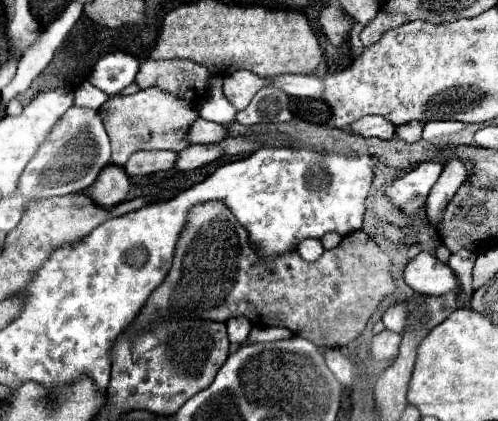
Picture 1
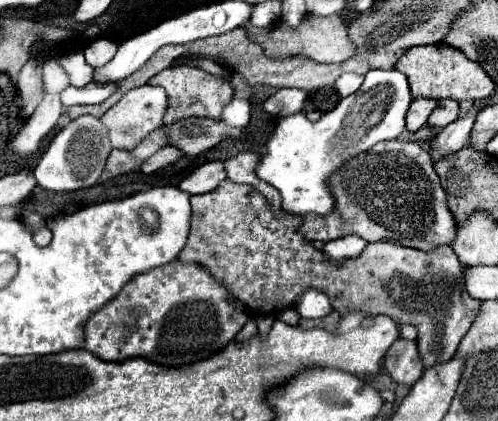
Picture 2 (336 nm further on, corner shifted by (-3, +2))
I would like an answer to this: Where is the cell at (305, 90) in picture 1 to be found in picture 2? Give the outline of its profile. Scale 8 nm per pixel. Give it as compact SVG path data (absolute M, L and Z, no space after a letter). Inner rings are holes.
M345 73L337 79L335 83L335 89L339 91L341 97L347 97L347 95L353 95L363 83L363 77L361 75L355 75L355 73Z

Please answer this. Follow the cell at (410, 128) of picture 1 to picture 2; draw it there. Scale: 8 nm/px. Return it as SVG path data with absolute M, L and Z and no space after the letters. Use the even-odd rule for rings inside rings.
M443 99L437 103L437 109L431 113L427 125L443 129L445 125L453 123L457 117L459 117L459 103L451 101L451 99Z

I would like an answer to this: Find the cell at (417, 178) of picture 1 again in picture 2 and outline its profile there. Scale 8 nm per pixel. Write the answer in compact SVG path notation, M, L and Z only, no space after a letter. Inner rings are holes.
M479 107L469 111L465 117L459 117L457 121L449 123L437 137L435 137L435 147L431 149L431 157L433 161L445 157L445 155L451 155L451 153L457 153L459 149L465 147L465 143L469 143L469 133L473 129L473 123L475 123L475 117L479 113Z

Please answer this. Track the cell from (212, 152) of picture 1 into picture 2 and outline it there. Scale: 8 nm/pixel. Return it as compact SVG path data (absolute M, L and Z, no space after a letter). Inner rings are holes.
M165 145L165 147L159 149L155 155L151 155L147 161L143 161L141 171L143 171L143 173L155 173L155 171L159 171L159 169L175 163L179 157L181 157L181 151L179 151L179 149L175 149L175 147L171 147L171 145Z

